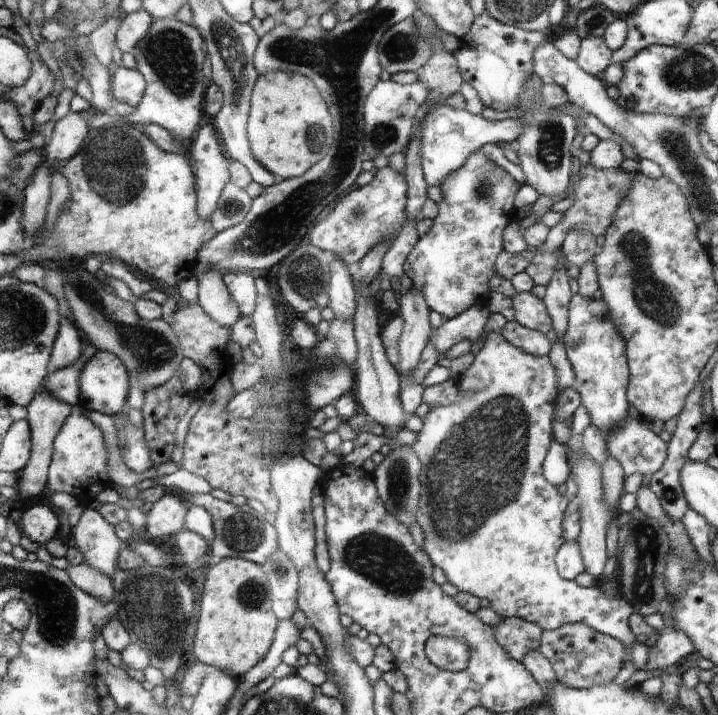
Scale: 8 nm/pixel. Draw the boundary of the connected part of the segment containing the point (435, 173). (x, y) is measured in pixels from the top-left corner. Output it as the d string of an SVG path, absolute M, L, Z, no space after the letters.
M447 105L434 107L422 120L419 128L419 146L422 149L423 178L428 186L440 187L452 173L464 167L468 157L486 144L515 142L523 134L525 127L518 119L502 121L486 120L482 115L474 115L463 109L452 109Z

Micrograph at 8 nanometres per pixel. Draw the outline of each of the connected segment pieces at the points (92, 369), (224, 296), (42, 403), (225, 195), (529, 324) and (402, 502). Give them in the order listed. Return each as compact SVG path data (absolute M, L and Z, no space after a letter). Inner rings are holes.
M95 351L84 364L79 377L79 403L83 411L104 415L118 413L129 394L126 366L114 354Z
M217 269L198 273L198 304L217 324L232 328L240 312Z
M46 390L40 392L28 409L28 420L32 424L34 452L31 463L20 474L21 484L19 485L19 490L23 503L32 503L34 500L38 501L39 498L48 494L51 467L56 455L55 442L73 414L73 407L70 404L60 401L59 398L54 397Z
M228 182L218 200L216 209L209 219L219 234L228 228L238 225L250 211L252 199L244 189Z
M531 292L518 293L511 298L513 321L529 330L538 330L546 335L553 335L552 318L548 315L542 299Z
M391 441L386 445L384 461L373 472L373 476L376 476L376 488L378 488L382 503L386 504L388 512L396 516L406 527L409 527L415 523L419 491L421 490L418 479L421 465L418 458L414 455L413 446L408 446L408 444L394 446Z

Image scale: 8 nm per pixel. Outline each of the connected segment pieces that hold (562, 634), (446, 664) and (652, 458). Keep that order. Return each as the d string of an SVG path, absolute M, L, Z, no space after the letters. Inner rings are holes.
M569 623L557 630L543 631L538 650L554 670L557 682L576 689L612 683L628 656L625 647L616 638L598 633L581 623Z
M430 636L425 643L425 654L437 668L449 672L462 671L467 666L469 647L463 639Z
M642 416L634 419L628 417L620 427L606 435L608 452L622 466L625 477L632 474L640 474L642 477L654 475L666 461L667 444L649 426L650 422Z

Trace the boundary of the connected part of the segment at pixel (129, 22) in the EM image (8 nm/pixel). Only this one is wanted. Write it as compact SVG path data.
M142 8L132 14L125 14L118 33L116 34L116 46L122 53L131 53L138 42L147 34L152 24L152 18Z

